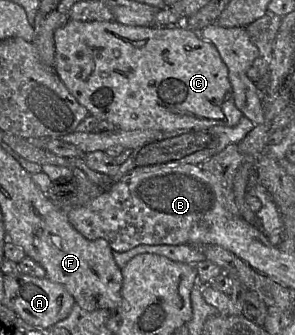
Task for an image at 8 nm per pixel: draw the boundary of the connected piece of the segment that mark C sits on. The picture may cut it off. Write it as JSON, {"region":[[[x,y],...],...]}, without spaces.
{"region":[[[69,20],[54,32],[55,62],[54,71],[74,98],[83,105],[90,115],[99,121],[106,120],[123,131],[160,130],[171,132],[186,128],[210,128],[212,126],[235,126],[244,116],[234,102],[233,90],[228,77],[228,68],[221,59],[216,47],[209,41],[195,34],[192,29],[177,27],[132,26],[112,21],[79,21]]]}

